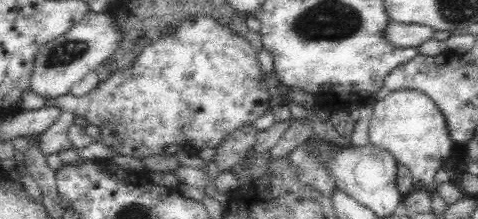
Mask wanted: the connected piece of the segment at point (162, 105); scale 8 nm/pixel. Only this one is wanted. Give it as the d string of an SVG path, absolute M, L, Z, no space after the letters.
M195 16L186 18L174 29L174 35L162 35L158 41L150 43L140 51L140 55L131 64L130 68L117 70L108 75L108 78L98 85L87 95L82 97L73 96L71 93L55 98L53 101L47 101L46 106L53 105L59 109L74 112L76 117L83 117L89 124L97 125L100 130L100 139L98 141L112 147L114 159L118 155L130 155L132 157L143 158L152 154L170 154L175 155L178 151L185 151L187 154L195 155L201 148L217 148L234 130L242 126L254 125L254 121L263 115L265 111L270 110L270 95L265 86L265 79L261 74L259 63L257 63L257 50L250 46L246 38L239 36L228 26L221 25L211 17Z

